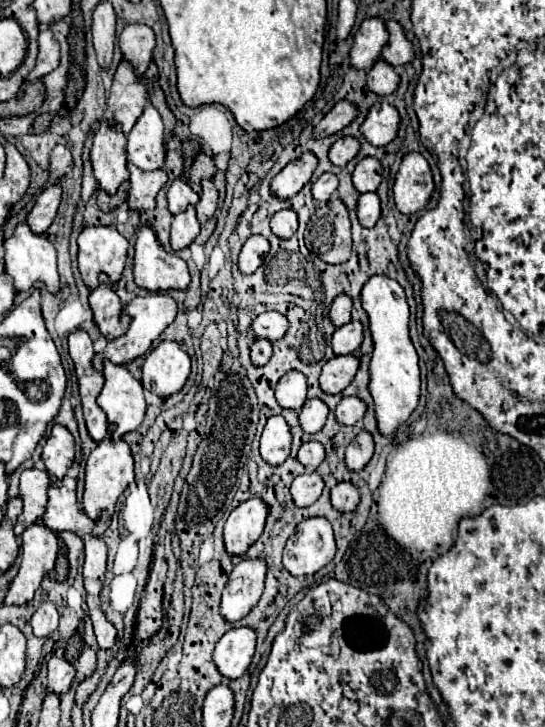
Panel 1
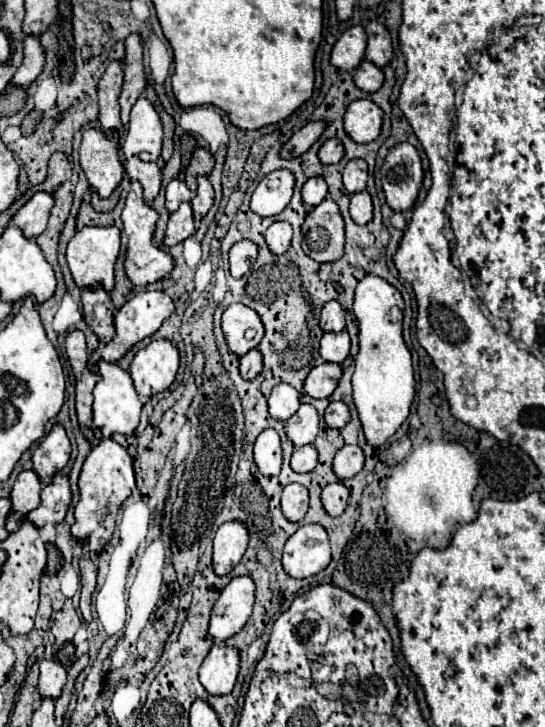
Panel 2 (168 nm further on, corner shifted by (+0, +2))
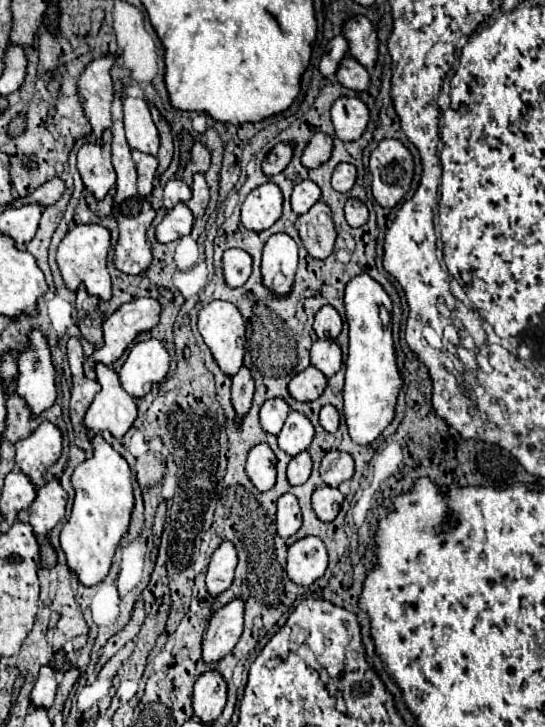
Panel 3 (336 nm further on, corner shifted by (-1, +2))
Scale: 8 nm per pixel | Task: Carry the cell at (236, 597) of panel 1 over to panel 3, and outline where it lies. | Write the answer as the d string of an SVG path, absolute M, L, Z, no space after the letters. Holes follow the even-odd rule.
M233 599L229 605L213 613L209 627L203 635L203 661L207 665L217 663L229 655L243 633L243 601Z

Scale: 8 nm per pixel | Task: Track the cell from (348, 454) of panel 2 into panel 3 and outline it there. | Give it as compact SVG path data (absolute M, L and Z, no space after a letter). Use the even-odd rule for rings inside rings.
M331 449L323 455L319 467L321 479L329 487L339 487L339 483L349 481L353 477L353 459L349 453Z

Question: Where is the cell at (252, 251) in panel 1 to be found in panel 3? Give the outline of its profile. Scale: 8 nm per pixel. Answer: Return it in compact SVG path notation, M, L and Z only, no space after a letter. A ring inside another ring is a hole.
M227 249L223 253L223 275L231 289L241 287L251 275L251 255L243 249Z

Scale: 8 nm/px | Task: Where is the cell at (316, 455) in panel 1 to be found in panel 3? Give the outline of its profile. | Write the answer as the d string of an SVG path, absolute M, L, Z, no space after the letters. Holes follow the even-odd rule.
M307 451L295 455L295 457L291 459L289 467L287 467L287 481L289 481L291 485L301 485L301 483L305 483L305 481L309 479L309 475L311 475L311 465L313 465L313 463L311 463L311 457L309 457Z

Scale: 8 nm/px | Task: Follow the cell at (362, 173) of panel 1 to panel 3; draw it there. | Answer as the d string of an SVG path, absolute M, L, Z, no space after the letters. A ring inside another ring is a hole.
M339 163L333 171L333 177L331 177L331 185L335 191L339 193L347 193L353 183L355 183L355 177L357 177L357 169L349 163Z

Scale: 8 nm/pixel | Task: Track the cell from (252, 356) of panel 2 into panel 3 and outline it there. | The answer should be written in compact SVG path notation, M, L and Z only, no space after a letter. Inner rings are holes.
M241 367L231 379L231 403L235 409L235 427L241 425L241 419L247 415L253 401L253 377L247 367Z

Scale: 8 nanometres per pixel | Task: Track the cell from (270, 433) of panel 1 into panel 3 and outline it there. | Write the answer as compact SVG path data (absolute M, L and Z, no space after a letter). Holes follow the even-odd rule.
M259 443L249 451L247 457L247 475L251 479L251 483L259 489L259 491L269 491L275 483L275 455L271 451L271 447L267 443Z

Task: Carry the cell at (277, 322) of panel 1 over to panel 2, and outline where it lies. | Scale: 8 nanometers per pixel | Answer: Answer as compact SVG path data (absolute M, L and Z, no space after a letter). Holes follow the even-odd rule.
M242 303L230 305L222 313L222 329L230 349L238 357L258 347L260 339L264 339L264 323L260 315L256 315L256 311L252 311Z

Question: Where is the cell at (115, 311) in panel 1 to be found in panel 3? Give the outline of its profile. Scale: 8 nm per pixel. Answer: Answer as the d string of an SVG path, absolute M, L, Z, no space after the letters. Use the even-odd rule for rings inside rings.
M85 287L77 289L77 301L75 301L75 309L77 309L77 325L81 329L81 335L93 343L95 347L99 347L103 343L103 331L101 331L101 313L99 313L99 299L89 295L85 291Z

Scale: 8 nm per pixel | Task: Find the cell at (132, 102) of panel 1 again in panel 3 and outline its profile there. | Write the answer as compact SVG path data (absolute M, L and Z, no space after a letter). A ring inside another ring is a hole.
M107 55L93 59L85 71L79 75L77 89L79 95L85 99L83 109L91 123L91 129L97 137L105 129L111 129L111 101L113 101L113 83L109 69L113 65L113 59L107 59Z

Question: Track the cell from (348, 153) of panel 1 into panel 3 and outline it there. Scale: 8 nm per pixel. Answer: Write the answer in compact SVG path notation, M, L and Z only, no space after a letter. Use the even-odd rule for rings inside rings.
M317 133L301 153L301 163L309 169L315 169L331 157L331 149L333 149L333 139L325 133Z

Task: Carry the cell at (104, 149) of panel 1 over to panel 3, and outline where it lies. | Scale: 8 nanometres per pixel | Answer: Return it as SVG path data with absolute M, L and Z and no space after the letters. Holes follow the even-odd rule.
M89 143L79 149L77 171L81 173L83 185L95 195L95 199L103 199L107 191L115 187L111 153L107 153L101 145Z

